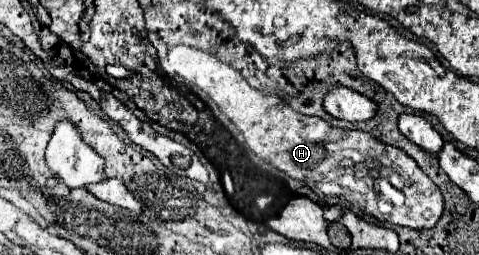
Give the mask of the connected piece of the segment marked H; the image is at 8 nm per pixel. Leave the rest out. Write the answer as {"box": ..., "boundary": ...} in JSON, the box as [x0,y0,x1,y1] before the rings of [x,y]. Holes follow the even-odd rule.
{"box":[168,45,444,229],"boundary":[[[176,45],[168,51],[168,73],[198,85],[242,131],[248,147],[258,157],[272,163],[292,179],[306,183],[320,197],[344,197],[358,211],[410,229],[430,229],[440,219],[444,211],[442,193],[406,151],[382,143],[366,131],[346,131],[332,127],[320,117],[300,115],[298,111],[292,111],[292,107],[288,107],[288,103],[284,103],[280,97],[264,95],[250,87],[240,71],[236,71],[232,65],[222,63],[216,55],[190,45]],[[384,179],[404,193],[404,203],[394,207],[394,211],[388,215],[382,215],[378,209],[378,201],[382,197],[380,181]]]}

